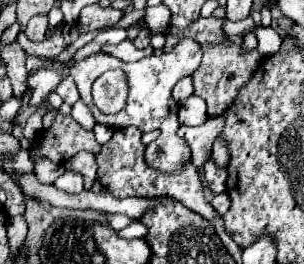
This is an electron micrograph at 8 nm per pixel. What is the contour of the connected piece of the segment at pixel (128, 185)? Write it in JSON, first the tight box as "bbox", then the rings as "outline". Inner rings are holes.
{"bbox":[96,127,216,221],"outline":[[[124,127],[124,129],[114,131],[112,139],[108,143],[104,143],[102,151],[96,155],[96,161],[98,161],[98,181],[102,183],[102,187],[106,191],[110,191],[114,197],[174,197],[182,205],[186,205],[188,209],[192,209],[198,215],[202,215],[204,219],[212,221],[214,215],[216,215],[216,211],[206,201],[206,197],[202,193],[200,173],[192,165],[192,161],[188,161],[180,171],[162,173],[162,171],[152,169],[144,161],[144,149],[146,147],[142,143],[142,131],[138,131],[136,127]]]}

